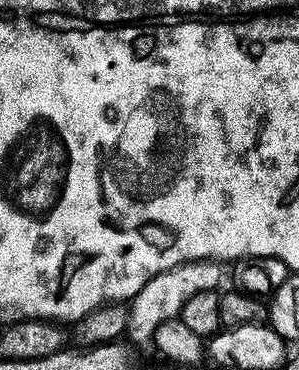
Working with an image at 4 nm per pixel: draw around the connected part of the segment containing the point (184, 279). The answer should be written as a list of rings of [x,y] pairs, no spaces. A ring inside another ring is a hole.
[[[216,261],[187,262],[184,266],[178,266],[175,270],[149,280],[149,284],[145,284],[143,291],[130,303],[131,322],[127,326],[129,338],[139,346],[145,345],[146,342],[154,343],[156,332],[166,322],[176,321],[182,315],[185,304],[193,300],[193,296],[201,296],[201,292],[220,289],[223,270],[224,267]]]

